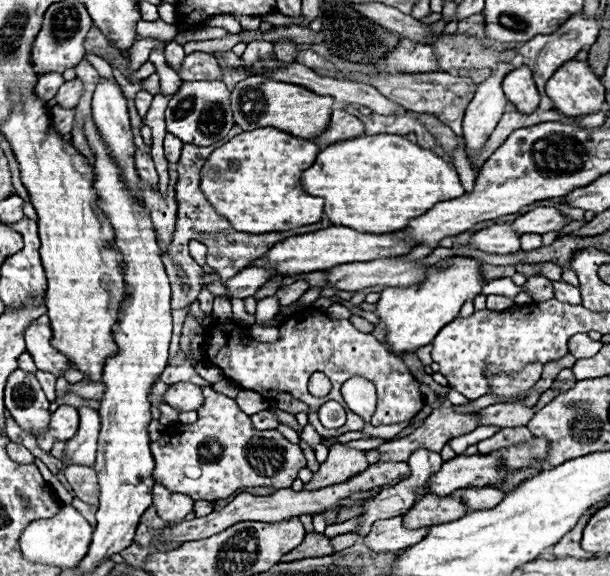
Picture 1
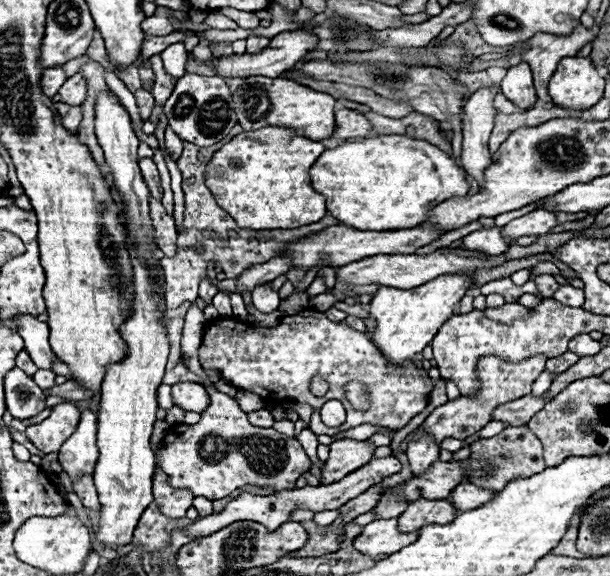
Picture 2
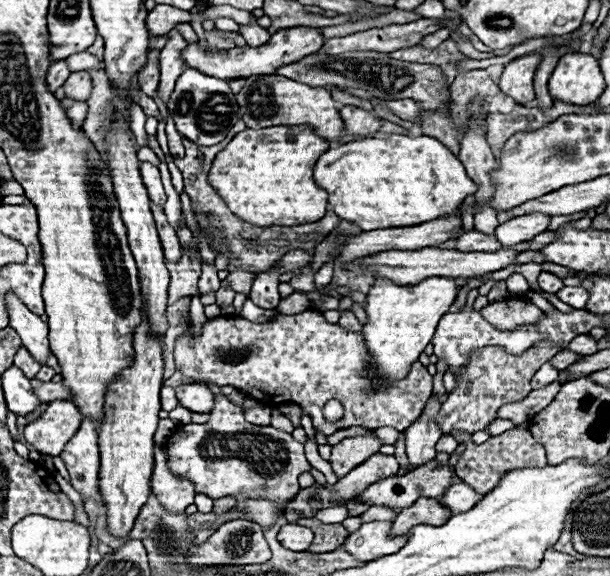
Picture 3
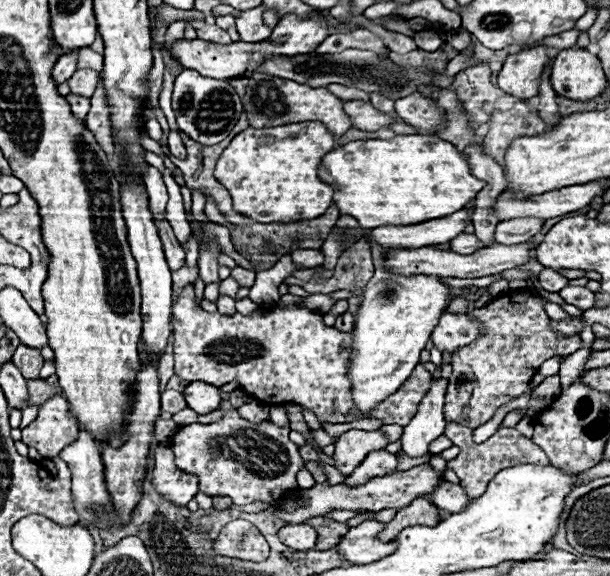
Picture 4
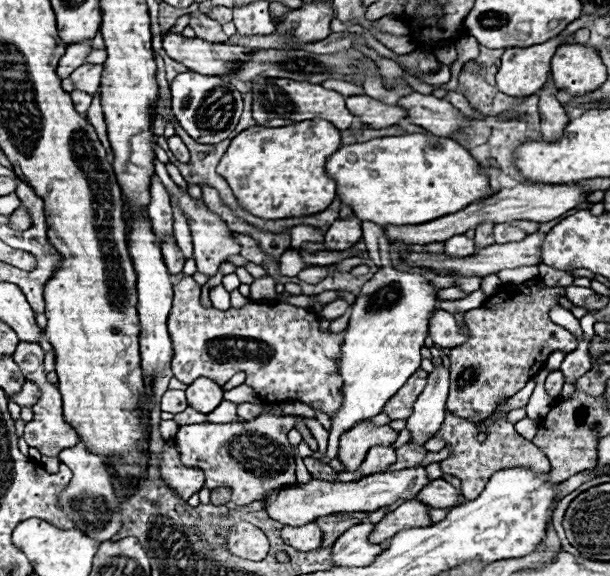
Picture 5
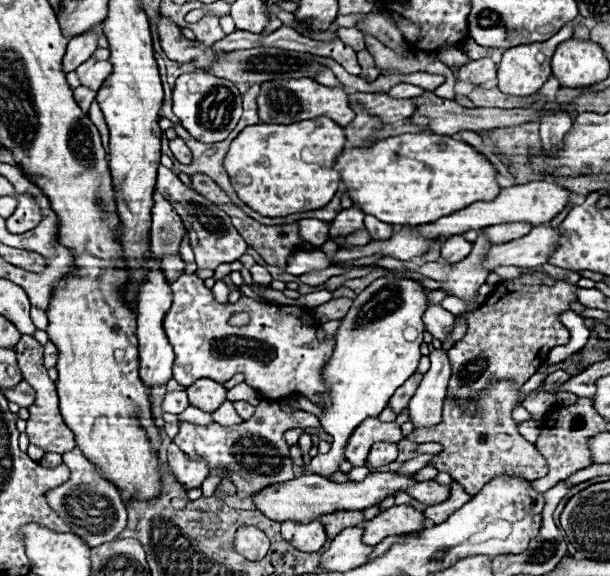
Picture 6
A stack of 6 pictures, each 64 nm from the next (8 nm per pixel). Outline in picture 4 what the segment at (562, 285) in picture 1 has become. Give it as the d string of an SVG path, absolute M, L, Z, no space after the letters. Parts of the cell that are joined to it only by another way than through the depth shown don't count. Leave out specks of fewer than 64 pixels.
M566 286L564 290L558 292L566 304L572 304L580 310L588 310L594 306L594 292L582 286Z

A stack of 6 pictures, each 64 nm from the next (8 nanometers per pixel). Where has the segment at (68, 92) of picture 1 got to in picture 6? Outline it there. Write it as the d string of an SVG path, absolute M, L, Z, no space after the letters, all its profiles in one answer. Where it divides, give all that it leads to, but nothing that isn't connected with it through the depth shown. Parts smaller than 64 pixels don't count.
M88 60L76 68L80 84L90 88L90 90L98 90L98 86L104 82L104 78L110 72L112 72L112 64L110 62L98 62L98 60Z

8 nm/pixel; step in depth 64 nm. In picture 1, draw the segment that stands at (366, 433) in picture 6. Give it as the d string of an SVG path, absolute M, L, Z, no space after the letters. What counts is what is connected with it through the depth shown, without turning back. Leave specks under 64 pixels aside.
M334 444L326 462L320 464L320 470L314 472L312 480L304 484L304 490L320 490L324 486L334 486L346 482L354 474L360 474L368 468L366 454L362 450L348 450L344 444Z

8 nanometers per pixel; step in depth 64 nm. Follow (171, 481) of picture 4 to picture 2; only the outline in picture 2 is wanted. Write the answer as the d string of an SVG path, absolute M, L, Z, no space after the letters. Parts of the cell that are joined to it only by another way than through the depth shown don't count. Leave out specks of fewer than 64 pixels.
M162 472L154 474L154 502L158 504L164 516L184 518L188 508L192 506L192 500L194 496L190 490L172 490Z

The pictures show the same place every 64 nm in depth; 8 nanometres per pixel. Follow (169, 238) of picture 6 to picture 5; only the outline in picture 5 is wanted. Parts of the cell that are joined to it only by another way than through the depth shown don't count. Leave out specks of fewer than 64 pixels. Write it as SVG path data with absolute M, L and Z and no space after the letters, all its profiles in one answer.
M154 174L150 180L150 204L148 216L152 220L152 230L156 234L158 244L162 244L164 234L172 234L172 208L170 208L170 194L162 186L160 178Z

